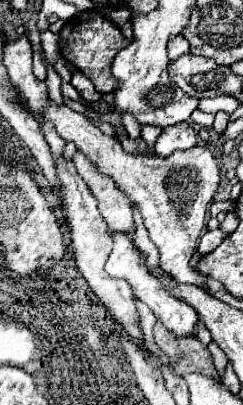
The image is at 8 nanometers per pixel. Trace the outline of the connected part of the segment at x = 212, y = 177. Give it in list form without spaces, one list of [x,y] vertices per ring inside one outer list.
[[[49,100],[45,110],[33,116],[49,122],[65,142],[73,142],[77,150],[83,152],[103,176],[111,178],[115,186],[129,198],[129,202],[139,208],[149,238],[159,248],[159,266],[163,272],[167,272],[179,284],[193,284],[207,290],[207,280],[189,266],[189,260],[199,244],[207,206],[219,186],[219,166],[209,146],[195,146],[167,158],[127,154],[113,136],[103,134],[83,114],[73,112],[65,104],[57,106],[53,100]]]

